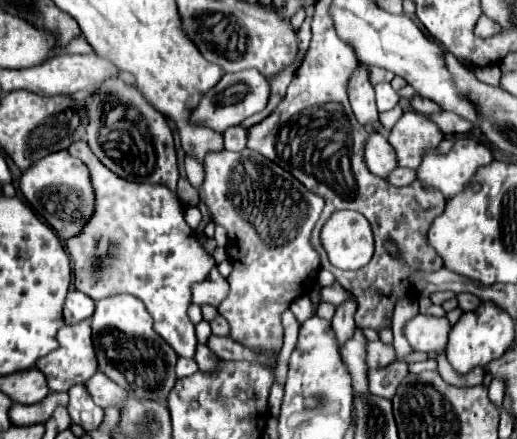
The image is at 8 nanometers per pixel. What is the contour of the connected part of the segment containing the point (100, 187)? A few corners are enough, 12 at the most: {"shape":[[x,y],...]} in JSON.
{"shape":[[85,140],[97,200],[67,242],[75,288],[141,298],[193,358],[191,286],[217,262],[165,184],[113,174]]}

